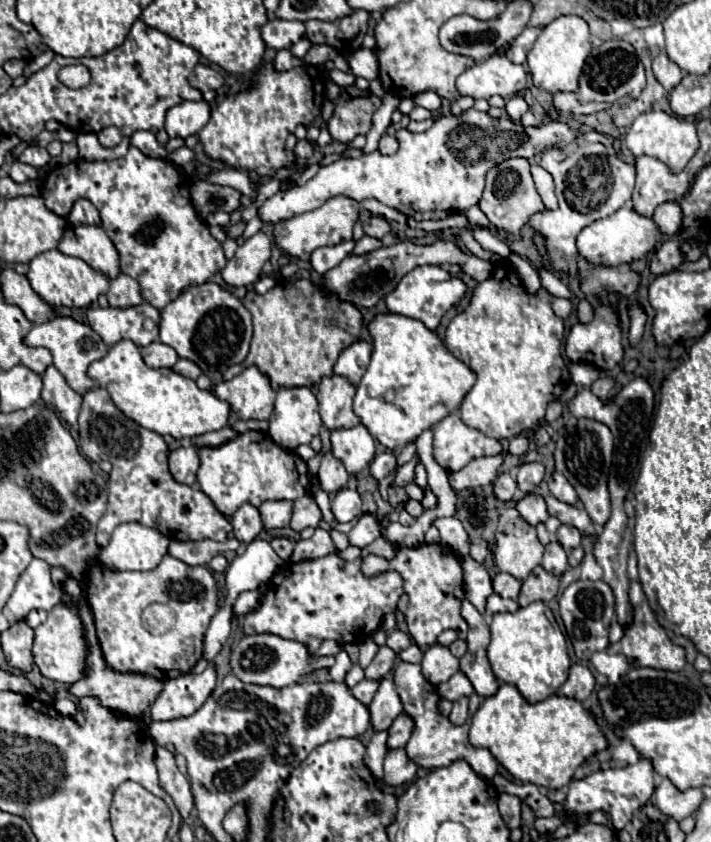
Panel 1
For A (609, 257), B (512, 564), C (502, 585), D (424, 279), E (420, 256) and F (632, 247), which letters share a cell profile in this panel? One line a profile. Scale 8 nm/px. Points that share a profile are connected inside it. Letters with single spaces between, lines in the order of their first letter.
A F
B
C
D
E

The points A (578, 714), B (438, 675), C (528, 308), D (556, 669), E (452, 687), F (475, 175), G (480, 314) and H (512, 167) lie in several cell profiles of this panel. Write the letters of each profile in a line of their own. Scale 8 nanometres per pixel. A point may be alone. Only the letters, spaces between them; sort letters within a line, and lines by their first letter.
A
B
C G
D
E
F
H

